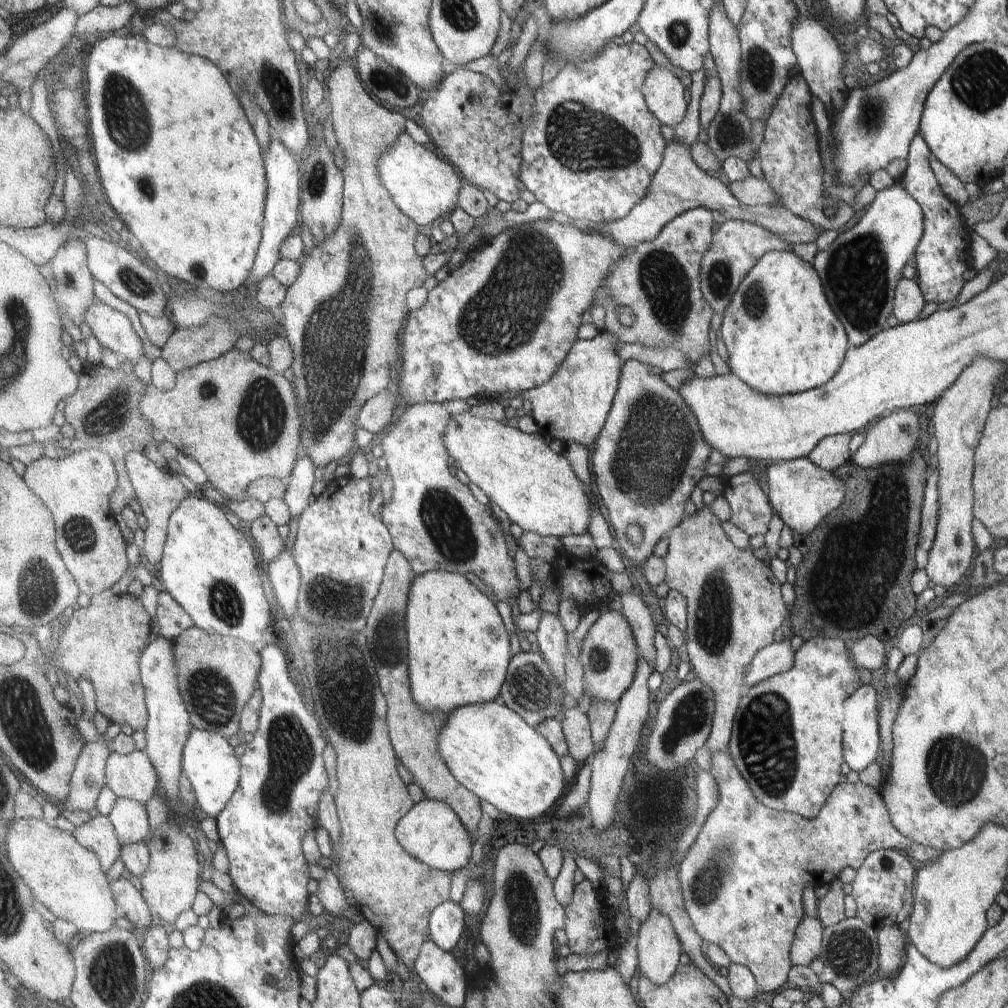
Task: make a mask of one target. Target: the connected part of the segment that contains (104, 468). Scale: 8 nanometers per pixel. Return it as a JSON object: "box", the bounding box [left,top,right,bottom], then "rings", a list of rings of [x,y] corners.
{"box":[23,449,130,598],"rings":[[[91,449],[67,453],[65,458],[43,457],[26,467],[23,478],[55,514],[59,552],[63,552],[63,560],[67,560],[67,568],[78,581],[81,592],[92,598],[112,589],[125,576],[130,557],[128,544],[109,504],[109,496],[118,487],[118,474],[109,453]]]}

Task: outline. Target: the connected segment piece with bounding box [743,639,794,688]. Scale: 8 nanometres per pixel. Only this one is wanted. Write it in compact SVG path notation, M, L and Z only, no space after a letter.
M783 639L778 643L771 643L753 656L745 674L744 688L749 688L758 682L767 680L773 675L785 672L791 668L793 653L789 649L789 640Z

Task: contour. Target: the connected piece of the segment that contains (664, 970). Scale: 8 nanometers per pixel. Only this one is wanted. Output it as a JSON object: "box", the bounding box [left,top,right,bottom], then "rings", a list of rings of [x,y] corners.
{"box":[637,907,683,985],"rings":[[[653,907],[648,919],[642,922],[638,931],[637,941],[638,970],[655,984],[664,985],[672,979],[679,968],[679,958],[683,954],[682,940],[670,919],[670,916]]]}

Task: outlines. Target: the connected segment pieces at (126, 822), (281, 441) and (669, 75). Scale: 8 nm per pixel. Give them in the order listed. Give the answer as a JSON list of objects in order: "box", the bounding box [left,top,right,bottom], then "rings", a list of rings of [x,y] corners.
[{"box":[109,797,151,846],"rings":[[[127,797],[116,798],[109,817],[122,846],[146,842],[151,836],[149,812],[146,805],[139,801]]]},{"box":[141,349,303,500],"rings":[[[238,349],[230,350],[218,359],[212,361],[205,361],[198,365],[184,368],[178,372],[176,385],[168,391],[162,391],[155,385],[150,384],[147,394],[143,397],[141,403],[141,410],[144,417],[147,417],[156,426],[162,434],[162,438],[173,443],[177,450],[181,451],[184,455],[188,455],[192,460],[197,462],[202,470],[205,472],[207,479],[214,485],[215,496],[229,500],[233,500],[240,496],[242,493],[247,492],[251,483],[255,480],[267,476],[273,476],[281,479],[289,478],[290,474],[294,471],[295,465],[298,463],[302,455],[302,421],[303,417],[299,416],[299,408],[297,408],[298,397],[295,390],[295,384],[289,382],[287,378],[275,372],[273,368],[267,368],[261,364],[249,351],[239,351]]]},{"box":[643,65,686,128],"rings":[[[655,65],[647,75],[643,94],[661,124],[675,128],[686,118],[685,86],[671,69]]]}]

